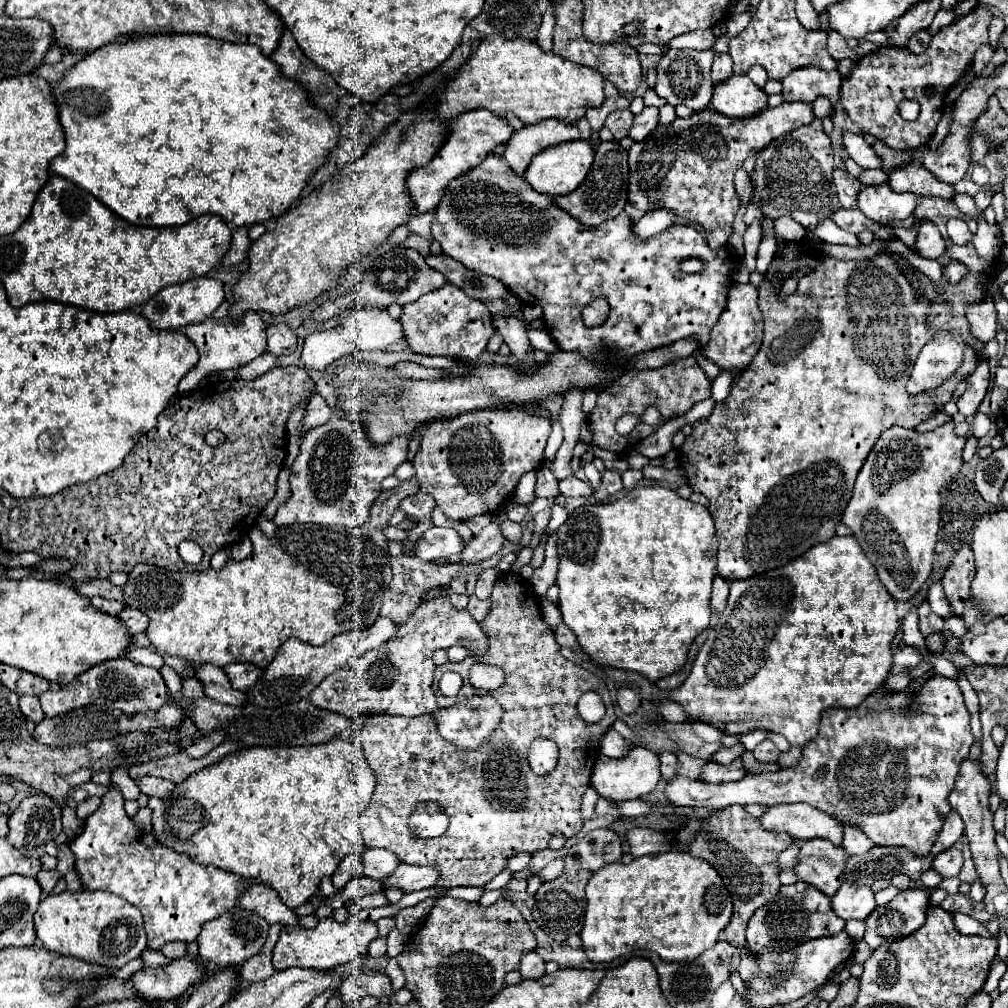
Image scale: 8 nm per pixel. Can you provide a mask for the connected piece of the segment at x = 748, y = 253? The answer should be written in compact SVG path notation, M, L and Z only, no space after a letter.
M754 221L744 233L744 263L750 271L756 269L756 253L762 239L762 223Z

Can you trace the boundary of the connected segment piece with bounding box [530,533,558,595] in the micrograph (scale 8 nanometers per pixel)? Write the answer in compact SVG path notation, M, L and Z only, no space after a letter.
M556 533L548 539L548 543L546 543L546 559L544 559L542 567L536 569L532 579L530 579L530 583L532 583L532 587L534 587L534 591L538 595L546 595L548 587L554 585L554 581L556 581L556 571L558 571L558 547L556 547L556 539L558 539Z

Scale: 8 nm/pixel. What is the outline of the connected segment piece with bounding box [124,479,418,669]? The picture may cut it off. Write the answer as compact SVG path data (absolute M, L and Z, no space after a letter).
M416 479L402 481L392 491L382 491L372 507L372 519L364 523L364 527L358 527L358 533L352 533L352 529L344 527L322 527L308 523L282 527L276 537L268 539L258 525L254 525L250 531L250 541L256 545L256 551L252 551L252 555L244 561L226 563L226 567L220 571L208 569L202 573L174 573L164 571L162 567L134 567L128 575L128 583L124 585L126 603L150 617L146 631L148 639L166 655L184 657L188 663L204 659L204 663L208 661L218 667L234 661L246 661L264 669L276 657L280 645L290 637L310 645L322 645L334 635L372 627L382 607L382 595L392 581L384 527L388 527L388 521L400 501L416 491Z

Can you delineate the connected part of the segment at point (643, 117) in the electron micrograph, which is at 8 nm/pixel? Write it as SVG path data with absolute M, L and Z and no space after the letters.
M644 107L644 111L634 117L634 123L628 131L628 137L636 143L644 141L652 133L652 129L656 127L656 119L658 119L658 109L656 107Z

